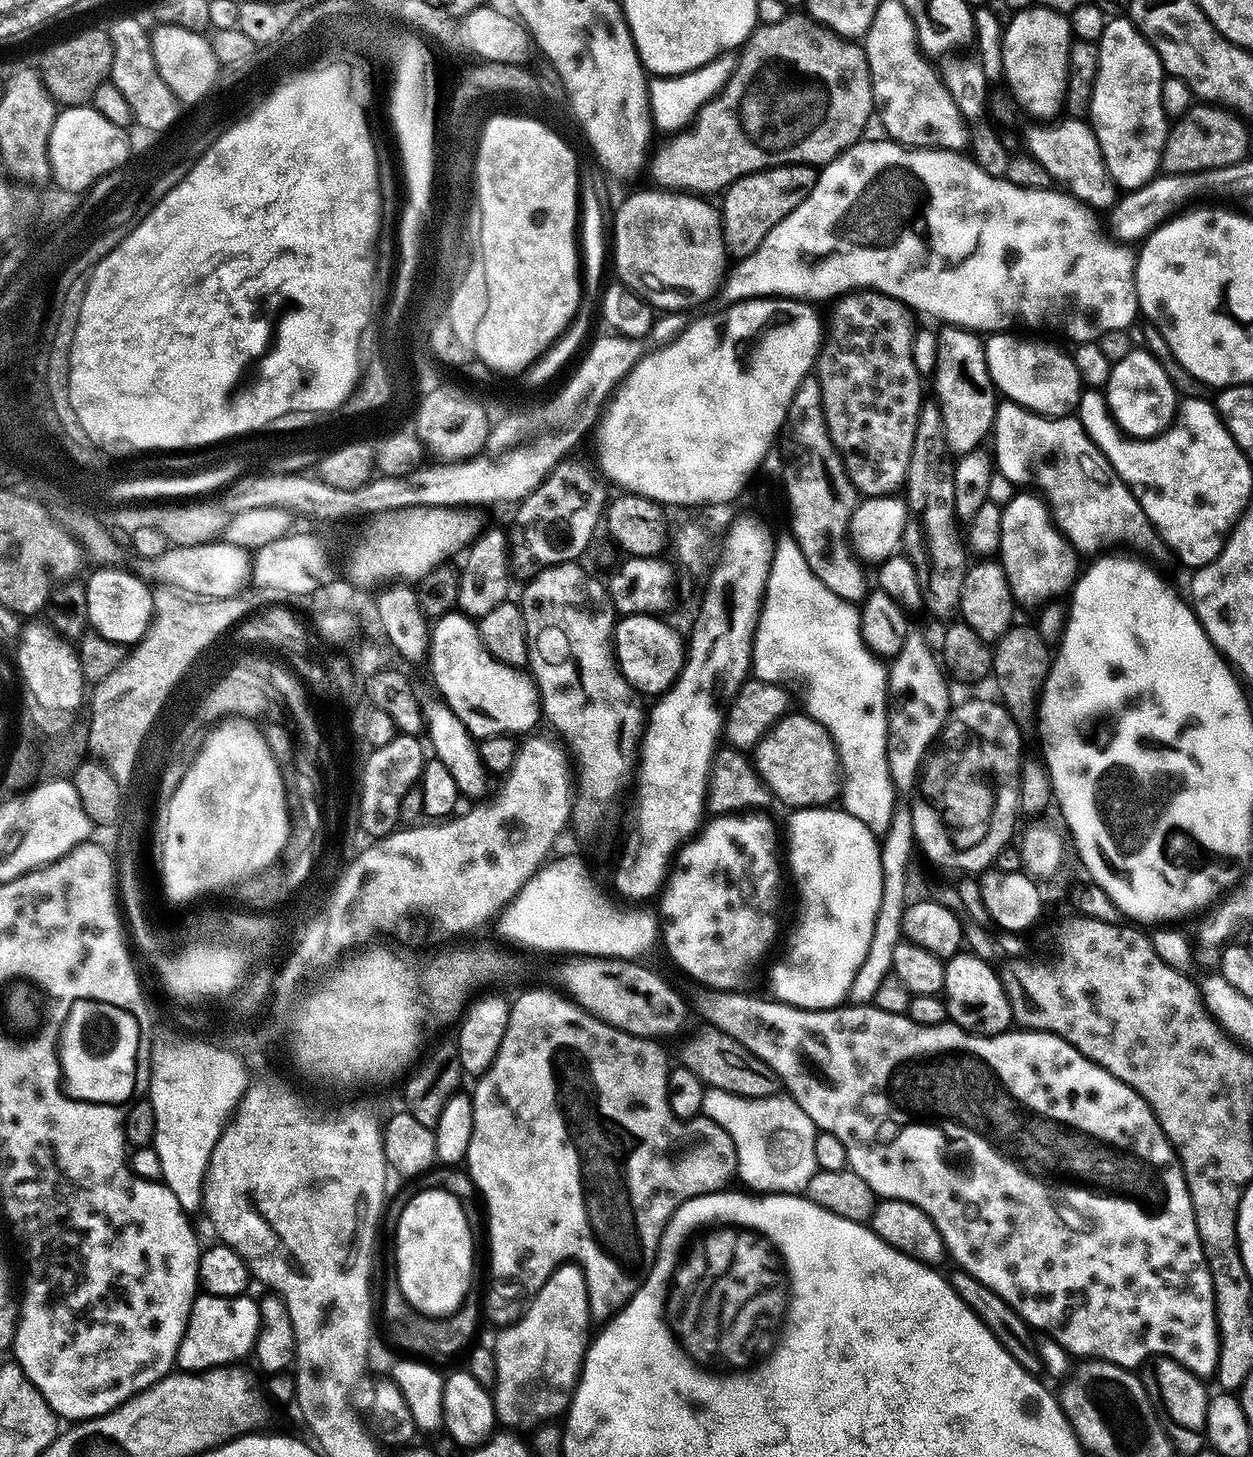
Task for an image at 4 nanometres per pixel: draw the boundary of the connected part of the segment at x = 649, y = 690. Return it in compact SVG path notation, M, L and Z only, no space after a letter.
M621 615L614 633L614 655L622 674L637 693L659 697L668 691L684 668L685 637L680 637L659 615Z

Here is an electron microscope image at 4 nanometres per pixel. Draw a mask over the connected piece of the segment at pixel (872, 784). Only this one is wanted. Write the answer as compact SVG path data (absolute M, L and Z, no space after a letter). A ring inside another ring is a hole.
M790 534L781 535L776 542L775 556L771 562L771 572L767 578L767 589L764 592L763 606L760 608L759 620L755 626L755 636L752 639L752 667L753 677L757 680L766 682L779 683L785 681L784 678L794 674L806 680L806 708L807 715L814 717L823 728L830 733L832 741L835 743L837 758L840 761L841 768L841 795L840 802L843 811L848 812L858 821L864 822L867 828L877 836L882 836L890 824L892 816L893 802L898 796L897 791L892 785L889 774L889 764L886 758L887 748L887 730L888 730L888 670L883 661L875 653L869 651L865 646L864 639L861 636L860 628L860 608L850 600L838 596L836 592L830 590L828 586L810 569L809 563L806 562L805 555L802 554L801 548Z

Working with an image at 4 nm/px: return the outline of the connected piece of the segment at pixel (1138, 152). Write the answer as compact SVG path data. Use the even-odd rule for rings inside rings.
M1109 19L1098 41L1098 70L1096 81L1092 83L1090 99L1092 99L1092 117L1090 123L1096 131L1100 149L1113 181L1117 187L1132 191L1148 183L1161 171L1160 159L1168 141L1170 119L1164 113L1164 80L1166 73L1160 55L1153 50L1143 34L1137 30L1131 19Z

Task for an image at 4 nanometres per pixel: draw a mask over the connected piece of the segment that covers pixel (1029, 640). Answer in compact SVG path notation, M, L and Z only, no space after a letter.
M1013 626L1008 629L1001 640L995 641L992 654L992 676L996 680L996 688L1000 691L999 699L1004 709L1014 718L1014 722L1021 730L1035 725L1038 720L1038 705L1040 694L1044 690L1044 679L1052 668L1053 653L1050 645L1040 636L1035 626L1019 628Z

